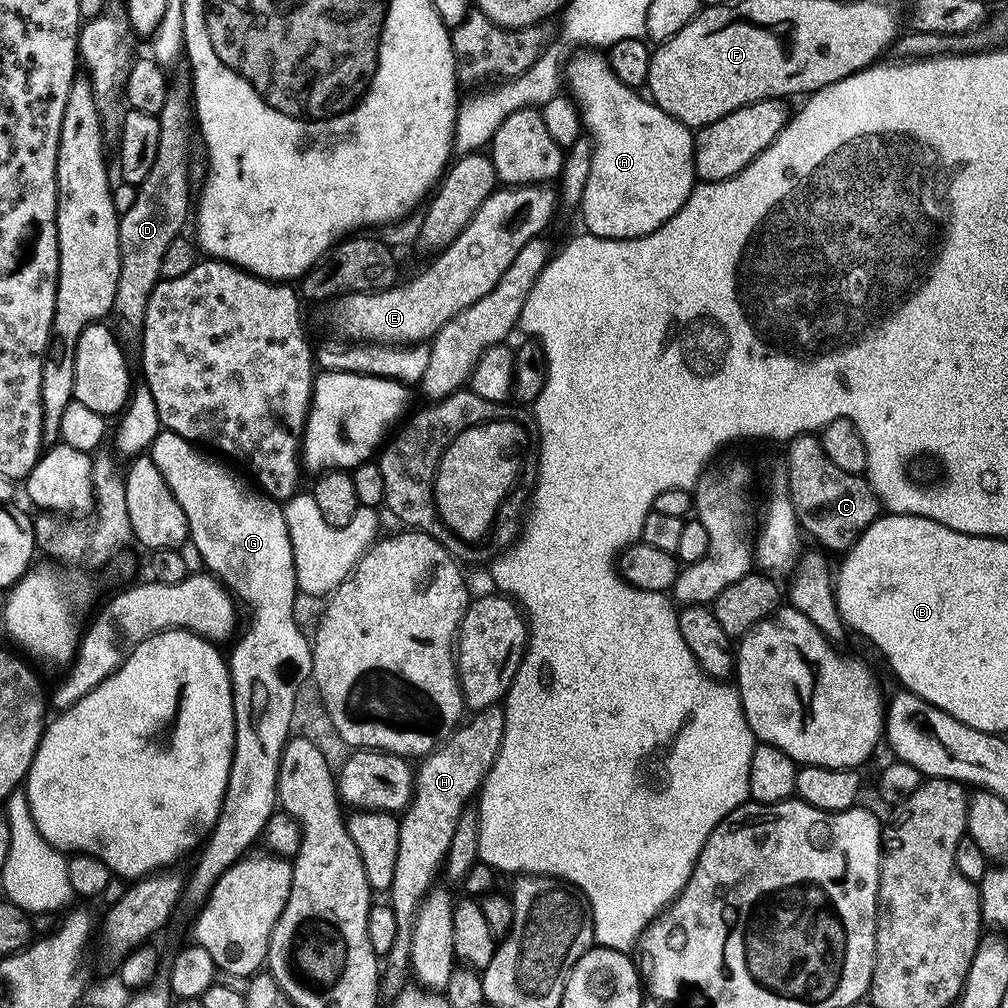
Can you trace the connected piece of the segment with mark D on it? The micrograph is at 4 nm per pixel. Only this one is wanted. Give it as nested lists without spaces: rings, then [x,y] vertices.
[[[187,71],[180,72],[175,77],[171,77],[168,93],[166,94],[166,102],[162,102],[162,110],[160,111],[160,133],[158,134],[158,158],[154,158],[154,166],[150,170],[150,174],[135,189],[136,197],[132,200],[132,205],[128,209],[123,209],[120,216],[120,277],[118,278],[118,290],[116,291],[115,315],[120,315],[120,320],[129,328],[130,331],[139,333],[144,326],[144,315],[146,314],[146,302],[150,298],[150,294],[154,290],[154,286],[159,282],[160,267],[162,266],[162,256],[166,254],[166,246],[170,246],[170,242],[175,236],[181,235],[184,219],[190,216],[190,200],[188,204],[188,155],[192,152],[192,132],[194,136],[194,101],[192,99],[192,82]]]

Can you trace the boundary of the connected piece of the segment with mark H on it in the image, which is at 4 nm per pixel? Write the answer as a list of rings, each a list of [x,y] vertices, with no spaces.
[[[503,707],[482,708],[473,716],[476,717],[465,719],[444,743],[419,761],[420,769],[418,766],[414,772],[412,801],[399,817],[398,859],[394,881],[388,889],[388,902],[396,916],[397,934],[386,955],[384,974],[387,987],[389,984],[392,990],[401,987],[400,978],[411,965],[412,925],[416,912],[437,883],[436,875],[441,875],[458,818],[462,817],[464,808],[473,803],[502,746]]]

